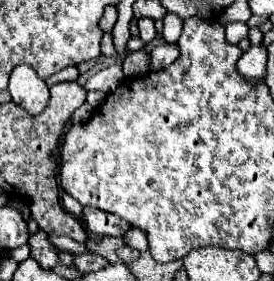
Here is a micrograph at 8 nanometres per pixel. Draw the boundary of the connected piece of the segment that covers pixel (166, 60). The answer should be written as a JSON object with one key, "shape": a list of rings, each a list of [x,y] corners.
{"shape":[[[164,43],[164,45],[158,45],[152,49],[152,59],[150,59],[150,71],[156,71],[156,69],[162,69],[162,67],[168,67],[172,61],[176,61],[180,55],[180,49],[178,45],[170,45],[170,43]]]}

